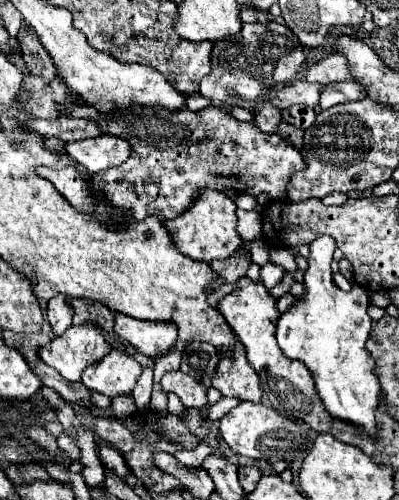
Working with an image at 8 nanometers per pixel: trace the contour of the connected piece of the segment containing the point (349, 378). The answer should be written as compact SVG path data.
M321 236L315 242L311 242L311 256L307 258L309 268L305 270L305 292L307 294L301 300L297 300L293 304L293 308L279 318L277 342L279 342L279 348L289 358L299 360L309 368L309 372L315 380L317 394L319 394L319 398L321 398L321 402L323 402L323 406L331 418L361 426L371 438L375 438L377 436L375 410L379 408L381 386L379 386L379 378L373 372L375 370L373 358L365 350L365 342L367 342L369 330L371 330L371 318L367 314L369 298L367 298L367 292L357 283L354 283L351 290L347 292L335 288L330 265L333 261L333 250L335 250L335 240L329 236Z

